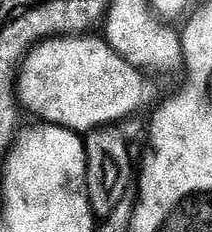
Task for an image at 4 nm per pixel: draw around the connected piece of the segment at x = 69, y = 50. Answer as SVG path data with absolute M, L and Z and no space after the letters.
M97 35L57 36L26 56L18 69L18 101L39 121L79 134L117 125L138 114L146 104L143 69L132 66Z

